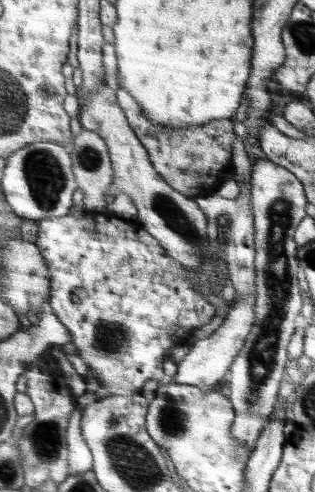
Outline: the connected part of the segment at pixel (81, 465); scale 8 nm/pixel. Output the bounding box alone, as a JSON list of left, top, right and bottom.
[66,408,93,475]

